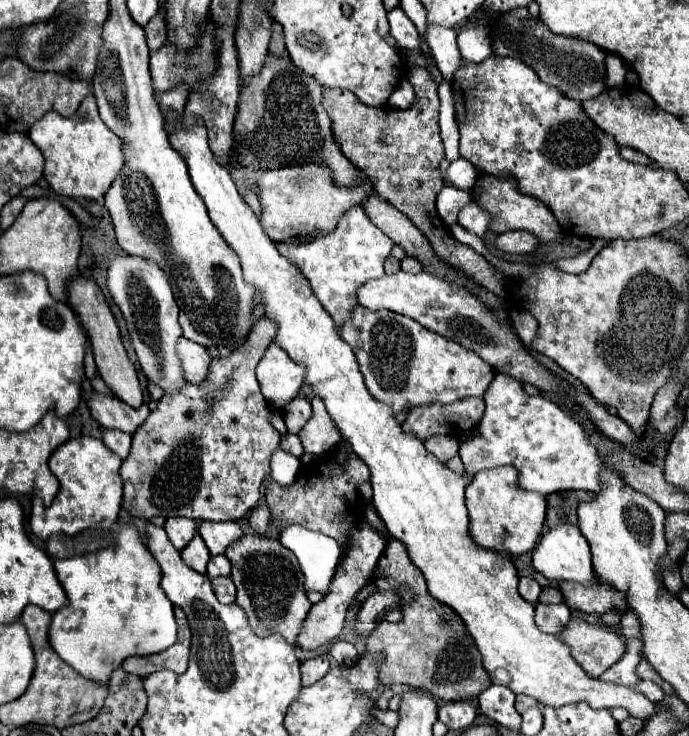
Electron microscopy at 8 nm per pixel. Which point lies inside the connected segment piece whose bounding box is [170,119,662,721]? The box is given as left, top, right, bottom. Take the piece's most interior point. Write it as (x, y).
(421, 501)

